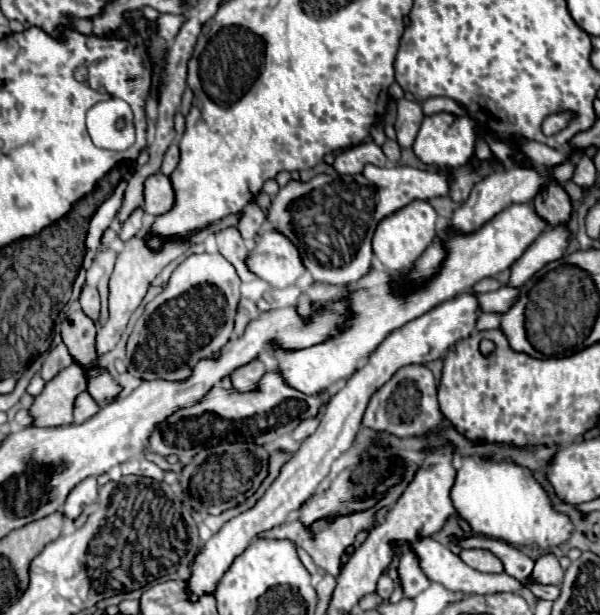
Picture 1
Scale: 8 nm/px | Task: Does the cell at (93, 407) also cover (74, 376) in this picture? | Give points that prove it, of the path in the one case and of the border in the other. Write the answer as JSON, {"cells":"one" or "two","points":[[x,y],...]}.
{"cells":"two","points":[[74,423],[75,400],[77,399],[77,396],[79,396],[79,394],[82,394],[83,392],[87,391]]}

